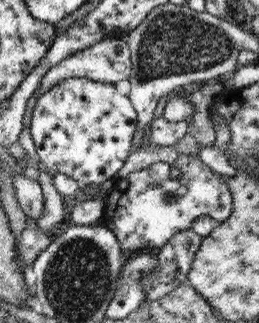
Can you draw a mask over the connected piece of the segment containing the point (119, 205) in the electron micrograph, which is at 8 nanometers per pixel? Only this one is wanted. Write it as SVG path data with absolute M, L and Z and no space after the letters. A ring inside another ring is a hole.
M179 154L174 164L158 161L147 168L133 171L125 178L116 178L107 192L103 223L111 229L119 241L124 256L139 252L151 252L162 248L181 230L191 228L191 224L200 216L209 216L216 224L222 223L232 211L232 196L227 187L227 175L214 172L195 155ZM178 168L179 178L171 178L171 170Z

